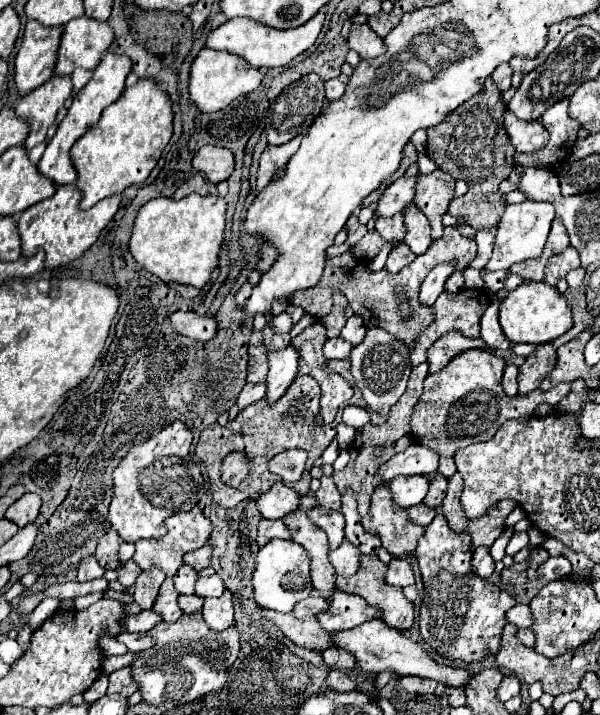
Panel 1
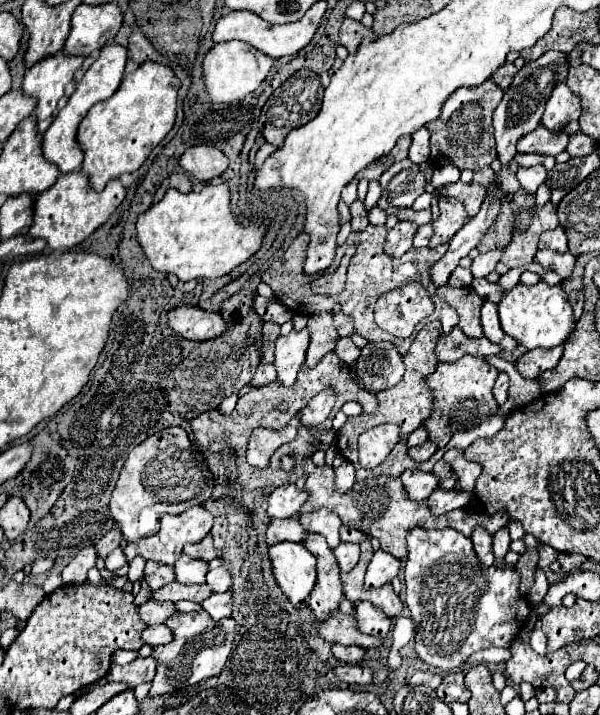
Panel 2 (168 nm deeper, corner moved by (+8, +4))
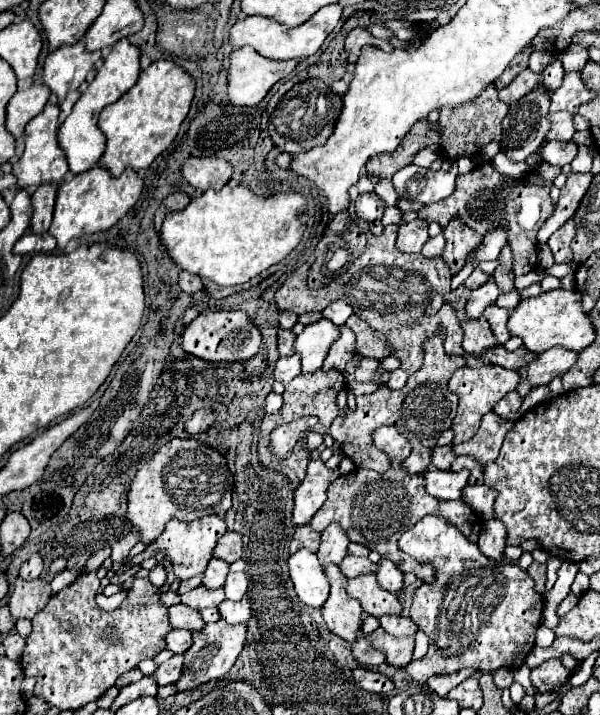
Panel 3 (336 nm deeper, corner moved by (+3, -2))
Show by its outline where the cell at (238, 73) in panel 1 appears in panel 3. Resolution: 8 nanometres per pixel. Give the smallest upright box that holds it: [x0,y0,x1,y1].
[229,46,297,106]

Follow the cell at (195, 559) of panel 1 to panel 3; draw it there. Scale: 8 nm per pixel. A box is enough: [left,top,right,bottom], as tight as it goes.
[213,532,243,564]

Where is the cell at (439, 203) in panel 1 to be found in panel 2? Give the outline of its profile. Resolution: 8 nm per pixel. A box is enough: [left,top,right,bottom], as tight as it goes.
[428,196,468,248]

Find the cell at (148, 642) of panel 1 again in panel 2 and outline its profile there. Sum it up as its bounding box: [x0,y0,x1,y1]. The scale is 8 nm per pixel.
[142,624,172,646]

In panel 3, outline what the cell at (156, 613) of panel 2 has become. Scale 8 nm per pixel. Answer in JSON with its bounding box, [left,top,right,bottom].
[169,604,205,630]

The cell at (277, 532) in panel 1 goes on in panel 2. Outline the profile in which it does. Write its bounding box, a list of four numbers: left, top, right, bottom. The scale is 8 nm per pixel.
[266,518,306,544]

